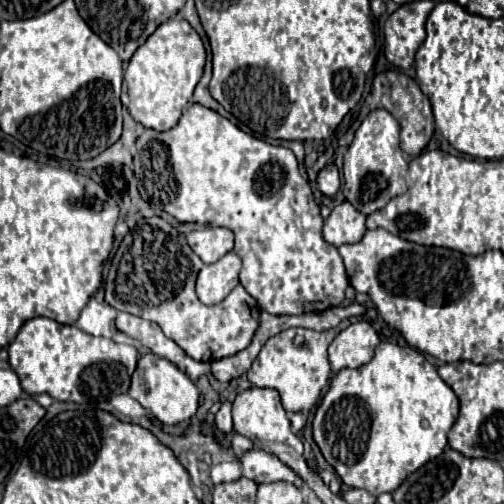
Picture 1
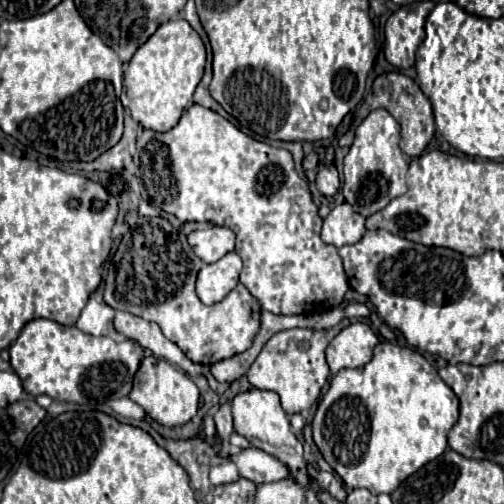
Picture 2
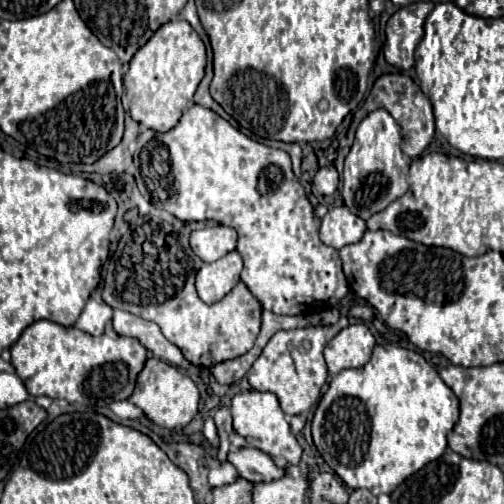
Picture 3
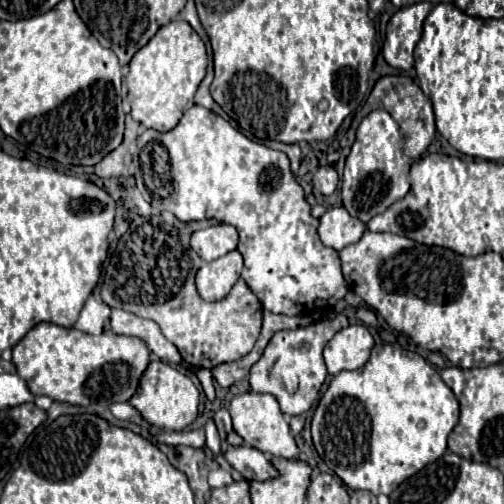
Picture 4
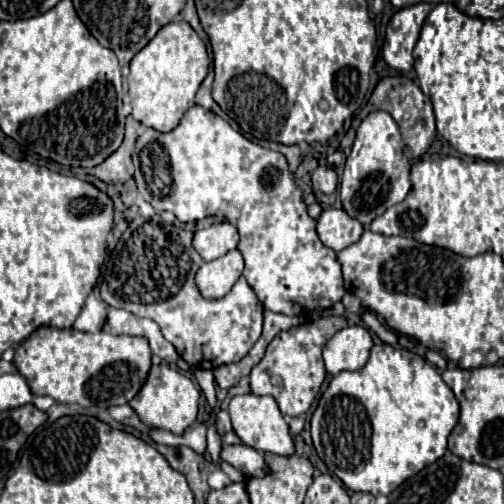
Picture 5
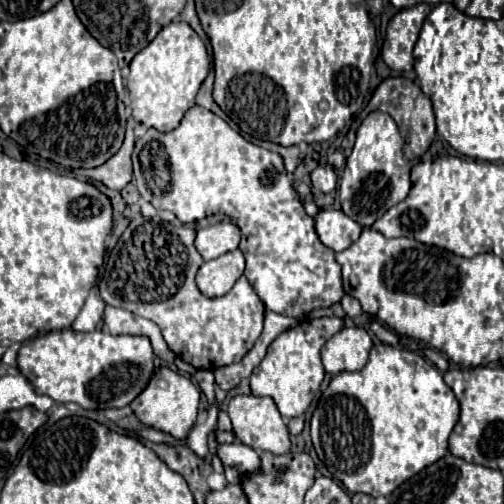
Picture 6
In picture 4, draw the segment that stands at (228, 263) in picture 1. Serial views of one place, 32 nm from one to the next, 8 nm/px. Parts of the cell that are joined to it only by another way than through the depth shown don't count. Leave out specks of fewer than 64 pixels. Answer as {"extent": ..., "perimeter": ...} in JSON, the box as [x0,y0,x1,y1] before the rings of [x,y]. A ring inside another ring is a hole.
{"extent":[196,250,242,302],"perimeter":[[[238,250],[228,252],[226,256],[204,264],[196,274],[196,288],[202,300],[216,302],[222,300],[242,272],[242,256]]]}

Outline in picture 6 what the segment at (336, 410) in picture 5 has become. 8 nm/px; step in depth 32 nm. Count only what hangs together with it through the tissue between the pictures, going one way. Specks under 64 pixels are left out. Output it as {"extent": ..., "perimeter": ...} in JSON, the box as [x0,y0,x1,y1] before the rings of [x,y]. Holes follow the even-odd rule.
{"extent":[312,344,458,498],"perimeter":[[[378,344],[372,348],[370,360],[362,370],[340,372],[330,380],[312,414],[312,442],[318,458],[348,492],[364,492],[374,498],[388,496],[404,480],[446,454],[448,436],[458,422],[458,412],[458,400],[434,364],[410,350]]]}

